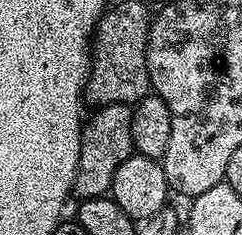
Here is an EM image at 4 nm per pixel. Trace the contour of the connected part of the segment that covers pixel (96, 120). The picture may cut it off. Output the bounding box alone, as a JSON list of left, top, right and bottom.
[72,105,133,198]

